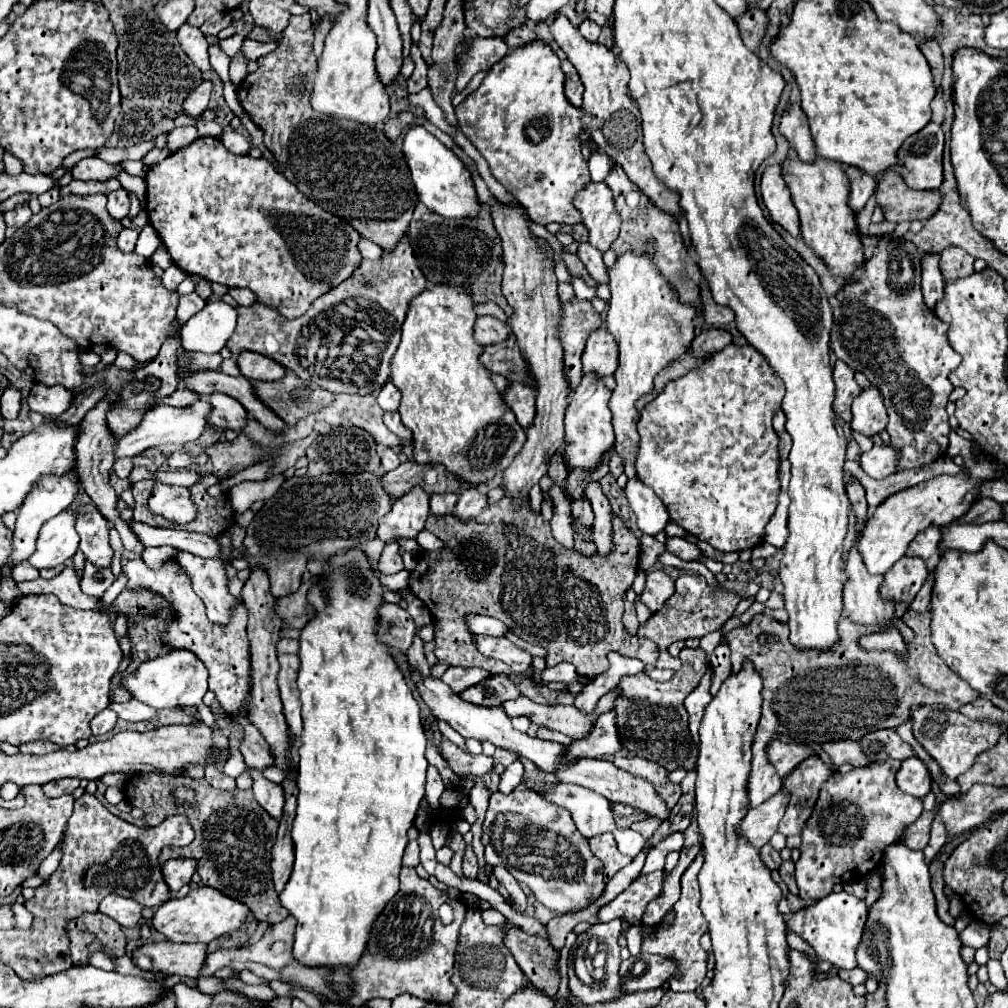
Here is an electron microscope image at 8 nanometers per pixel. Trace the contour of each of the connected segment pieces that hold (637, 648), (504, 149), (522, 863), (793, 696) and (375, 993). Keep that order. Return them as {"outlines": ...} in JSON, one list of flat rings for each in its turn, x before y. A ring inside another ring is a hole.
{"outlines":[[[510,496,498,500,496,504,490,504,484,512,468,520,456,518,454,512,448,512,444,516,430,514,426,520,426,530,434,532,444,542,444,550,422,552,416,556,418,564,410,572,408,588,412,586,412,592,426,604,434,618,434,654,440,662,448,662,450,666,480,666,491,674,505,673,515,680,527,678,526,673,516,674,503,662,482,656,476,650,472,643,474,635,466,626,468,614,482,614,502,620,522,640,526,638,530,644,546,648,548,666,554,666,558,662,570,662,576,666,578,674,586,678,596,678,604,670,608,670,608,652,640,658,650,666,658,660,657,645,650,639,628,634,622,624,622,594,632,586,636,578,640,554,640,540,624,524,622,518,612,516,612,550,606,558,602,558,598,552,594,556,584,556,574,548,558,544,550,532,550,522,546,522,540,514,534,514,528,500,518,506,512,502]],[[534,40,526,46,514,48,486,74,484,82,476,92,472,92,456,108,458,126,464,136,478,148,478,152,488,160,494,178,526,208,530,220,536,224,578,224,582,222,580,212,572,206,572,198,590,180,588,164,580,152,580,132,582,132,582,110,574,108,564,96,564,72,560,68,560,58,554,54,548,42]],[[524,782,508,796,500,792,490,796,482,830,486,862,506,866,518,884,530,886,536,900,558,914,586,908,606,888,602,862,590,854,588,838,576,830,570,812,530,792]],[[930,610,904,612,902,622,914,630,914,640,906,642,906,660,892,650,862,648,858,640,874,630,858,626,850,618,838,620,840,640,828,650,798,650,788,640,788,626,766,614,754,616,748,626,740,626,726,636,728,646,732,648,732,674,740,672,744,660,750,660,764,680,762,720,752,748,752,778,748,780,750,806,762,804,782,788,782,778,766,756,766,746,780,734,816,744,860,740,868,732,900,726,908,720,914,704,944,704,950,710,958,710,980,698,976,690,940,662,940,656,930,642,930,620],[760,634,766,636,766,644,758,642]],[[404,866,400,872,400,892,380,914,380,920,374,922,366,952,350,972,354,980,354,996,348,998,346,1006,364,1006,372,998,392,1000,404,992,426,1002,450,1004,456,996,450,978,466,908,466,902,450,900,446,892,434,888,428,880,422,880,414,868],[444,902,454,910,454,922,448,926,444,926,438,916,438,908]]]}

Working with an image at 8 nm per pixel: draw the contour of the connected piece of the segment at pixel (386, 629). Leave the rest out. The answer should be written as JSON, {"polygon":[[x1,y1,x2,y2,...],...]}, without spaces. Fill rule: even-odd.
{"polygon":[[380,604,376,636,382,644,406,652,414,640,414,622,398,604]]}

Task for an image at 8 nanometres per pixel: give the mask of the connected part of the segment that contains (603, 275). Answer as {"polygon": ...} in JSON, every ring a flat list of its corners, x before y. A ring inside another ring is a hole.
{"polygon":[[582,242,578,248,578,258,584,262,588,274,598,282,598,284,608,284,608,270,602,260,602,252,594,248,588,242]]}

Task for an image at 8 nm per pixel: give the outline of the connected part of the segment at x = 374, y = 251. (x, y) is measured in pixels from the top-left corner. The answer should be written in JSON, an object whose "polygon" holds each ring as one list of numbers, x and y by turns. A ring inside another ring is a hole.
{"polygon":[[360,238,360,242,358,242,358,250,360,250,362,258,368,258,368,260,376,260,376,258,380,258,380,254,382,254,382,248,376,246,374,242,366,240,366,238]]}

